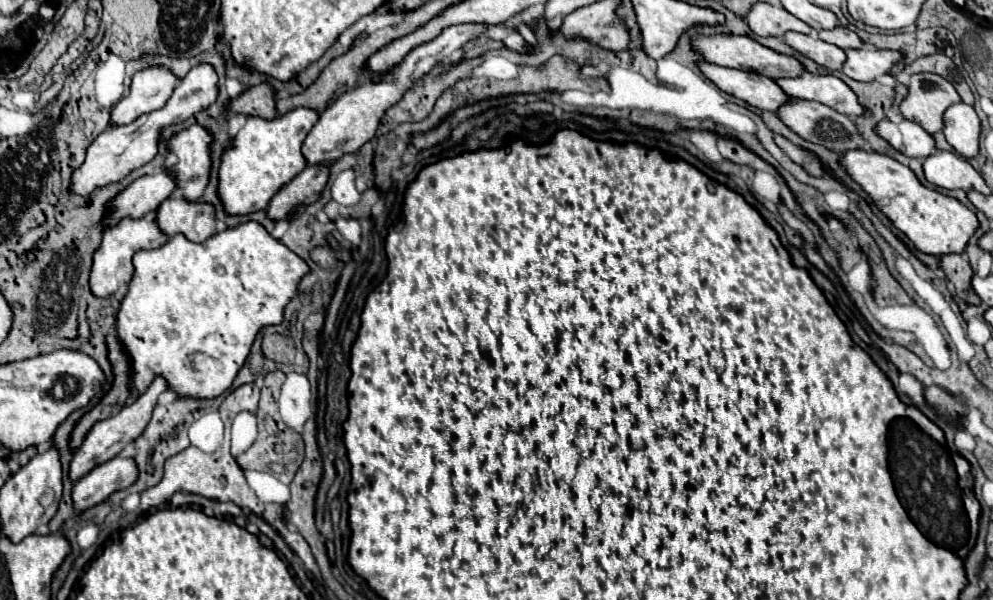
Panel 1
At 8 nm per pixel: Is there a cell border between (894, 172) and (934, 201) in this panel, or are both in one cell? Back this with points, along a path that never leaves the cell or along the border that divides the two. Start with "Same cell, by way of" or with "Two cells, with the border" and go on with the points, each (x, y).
Same cell, by way of (916, 192)

